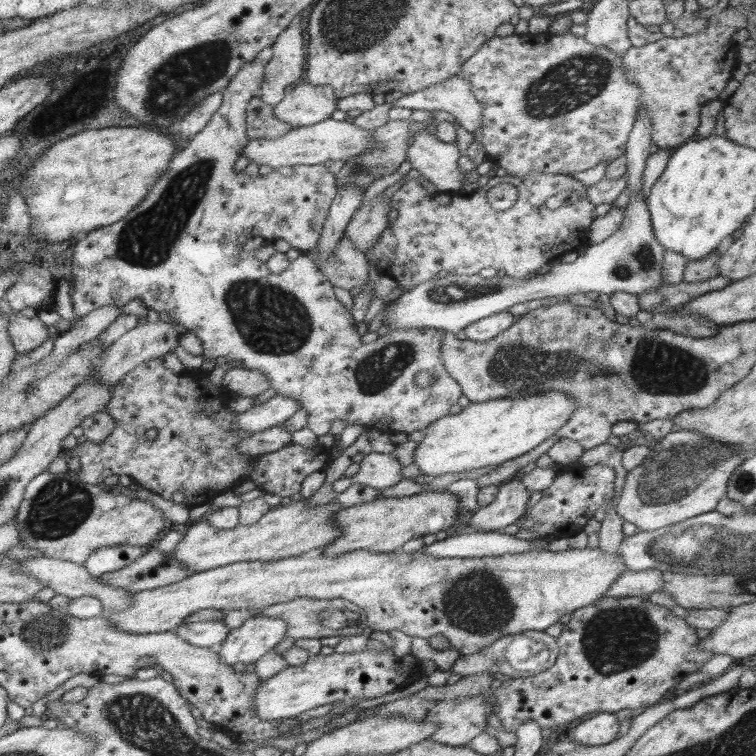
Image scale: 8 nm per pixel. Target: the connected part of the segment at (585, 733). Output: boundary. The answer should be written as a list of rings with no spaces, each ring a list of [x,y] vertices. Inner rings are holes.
[[[600,712],[579,723],[571,731],[567,731],[567,738],[583,745],[608,744],[616,739],[619,727],[621,727],[620,722],[614,713]]]

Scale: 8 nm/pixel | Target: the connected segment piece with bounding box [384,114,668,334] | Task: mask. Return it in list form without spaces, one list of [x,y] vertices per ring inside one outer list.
[[[637,114],[625,154],[626,189],[631,190],[631,197],[629,205],[624,208],[624,218],[620,228],[604,242],[592,246],[587,245],[584,254],[577,257],[575,262],[561,262],[554,265],[546,274],[536,275],[529,279],[512,278],[508,275],[495,275],[489,279],[483,279],[479,274],[448,273],[440,276],[436,273],[432,280],[423,282],[412,290],[397,293],[394,297],[398,303],[392,309],[393,303],[388,300],[385,308],[389,307],[390,310],[388,321],[384,324],[390,324],[389,330],[432,327],[456,334],[469,324],[498,312],[504,312],[520,302],[539,300],[549,296],[568,297],[572,294],[586,294],[586,292],[611,295],[613,292],[620,291],[638,295],[647,290],[668,285],[665,284],[661,271],[665,248],[654,236],[646,196],[641,194],[641,184],[651,146],[650,118],[646,114]]]

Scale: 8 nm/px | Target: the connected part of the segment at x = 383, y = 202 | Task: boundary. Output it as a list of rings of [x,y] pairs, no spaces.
[[[380,195],[358,207],[346,228],[346,238],[364,254],[374,249],[378,238],[388,228],[389,199]]]

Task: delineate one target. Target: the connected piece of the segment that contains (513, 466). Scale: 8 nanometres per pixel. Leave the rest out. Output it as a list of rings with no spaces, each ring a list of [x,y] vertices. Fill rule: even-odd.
[[[552,435],[547,438],[542,444],[539,444],[536,448],[533,448],[530,452],[523,454],[519,457],[514,457],[512,460],[503,462],[498,467],[489,473],[481,475],[476,478],[479,488],[486,488],[491,484],[500,485],[501,483],[508,482],[520,475],[520,469],[526,466],[529,462],[536,462],[542,454],[547,451],[548,447],[556,444],[559,441],[558,435]]]

